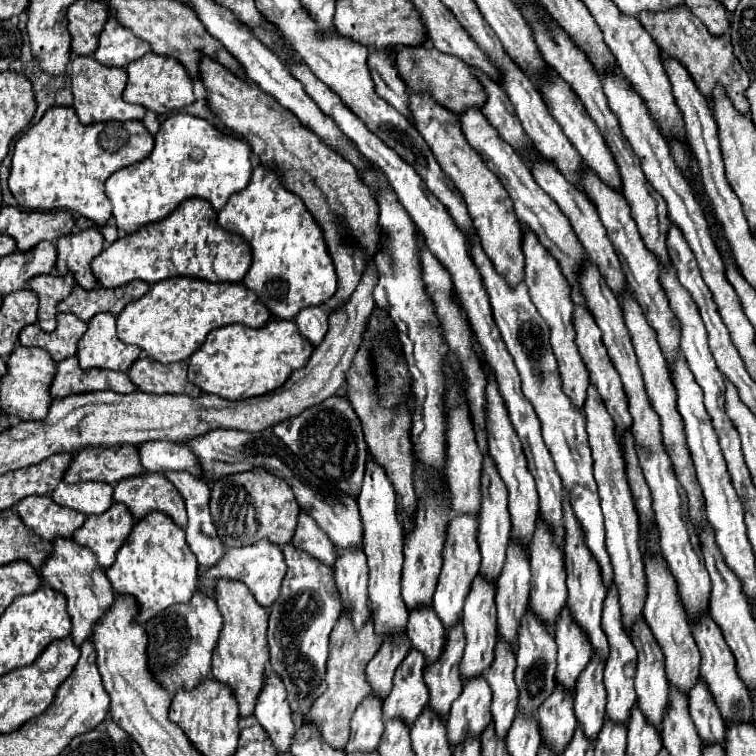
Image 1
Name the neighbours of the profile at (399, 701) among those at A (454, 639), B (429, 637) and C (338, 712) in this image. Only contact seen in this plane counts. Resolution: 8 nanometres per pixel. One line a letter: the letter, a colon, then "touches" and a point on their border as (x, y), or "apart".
A: touches (426, 685)
B: touches (422, 654)
C: apart

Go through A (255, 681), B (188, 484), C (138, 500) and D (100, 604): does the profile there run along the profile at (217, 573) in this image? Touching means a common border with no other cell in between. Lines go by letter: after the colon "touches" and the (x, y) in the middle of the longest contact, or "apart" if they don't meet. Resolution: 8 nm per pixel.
A: touches (246, 586)
B: touches (215, 562)
C: apart
D: apart

